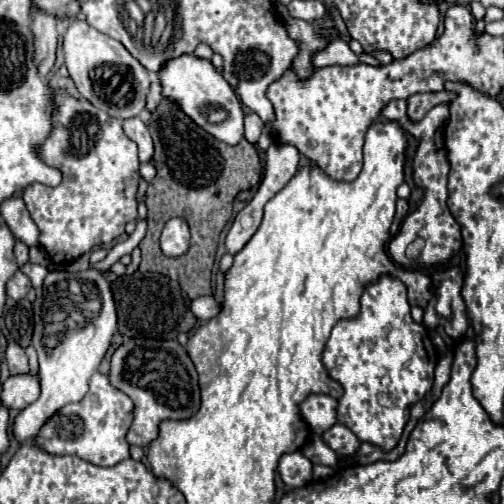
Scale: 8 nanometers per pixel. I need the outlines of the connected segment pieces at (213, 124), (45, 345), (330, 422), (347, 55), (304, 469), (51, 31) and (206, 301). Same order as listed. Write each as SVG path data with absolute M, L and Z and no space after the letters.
M184 54L168 60L156 76L162 84L162 96L178 104L178 108L200 128L226 144L238 144L238 140L244 136L244 112L234 90L224 80L224 76L216 72L210 60L198 58L194 54Z
M90 268L86 272L50 272L46 276L42 288L36 290L32 336L32 346L36 348L40 362L42 394L34 404L18 414L12 430L16 440L32 440L56 410L84 398L90 376L98 370L114 332L116 304L104 272Z
M310 394L300 402L300 418L312 428L312 432L324 434L336 424L336 400L324 394Z
M336 40L326 50L318 52L314 56L314 64L318 66L332 66L332 64L344 64L344 66L356 66L360 58L350 50L350 46L344 40Z
M302 452L284 454L278 464L278 474L288 488L302 488L312 480L312 462Z
M36 12L36 18L32 22L32 30L34 30L34 36L36 36L38 68L40 68L40 74L46 76L46 72L52 70L54 60L56 60L56 44L58 44L56 16Z
M202 296L202 298L196 298L192 302L192 312L198 320L206 322L206 320L212 320L220 312L220 306L214 300L214 296Z

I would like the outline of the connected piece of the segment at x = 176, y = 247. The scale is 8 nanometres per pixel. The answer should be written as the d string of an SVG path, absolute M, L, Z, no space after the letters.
M170 218L160 236L160 248L164 256L178 258L188 252L190 246L190 230L184 218Z

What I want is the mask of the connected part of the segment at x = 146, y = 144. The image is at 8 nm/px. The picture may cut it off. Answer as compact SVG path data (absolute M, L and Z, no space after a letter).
M128 118L124 120L124 132L130 140L134 140L138 144L138 156L140 162L148 162L152 160L154 154L154 146L152 146L152 136L148 132L148 126L142 122L142 118Z

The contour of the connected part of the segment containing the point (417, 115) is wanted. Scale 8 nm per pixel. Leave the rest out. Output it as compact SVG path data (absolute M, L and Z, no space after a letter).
M430 92L430 94L412 94L408 98L408 118L412 122L422 120L430 108L438 104L450 104L458 94L456 92Z

